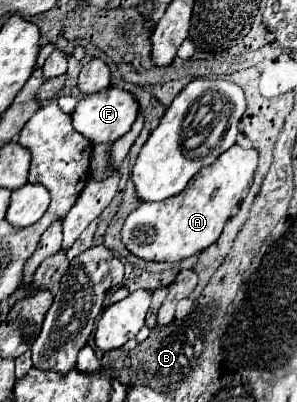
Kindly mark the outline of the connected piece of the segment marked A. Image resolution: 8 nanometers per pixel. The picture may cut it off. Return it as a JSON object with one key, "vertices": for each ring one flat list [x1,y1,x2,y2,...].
{"vertices":[[240,145,230,147,214,165,202,169,202,173,198,173,198,177,194,177,194,181,190,181,182,193,178,193,178,197,160,203,142,201,140,207,124,221,122,243,132,255,144,261,172,263,204,251,218,241,224,223,232,217,232,209,242,203,254,179,256,167,258,153,254,149,242,149]]}

